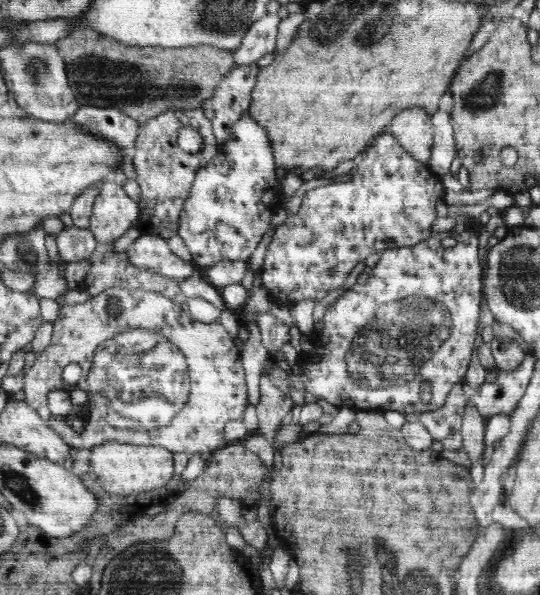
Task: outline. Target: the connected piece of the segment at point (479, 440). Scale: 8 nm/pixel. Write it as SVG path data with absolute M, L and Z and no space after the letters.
M474 405L466 408L466 418L462 421L460 433L462 435L462 449L467 453L467 457L473 462L483 458L485 451L485 429L486 420L483 420L477 413Z

